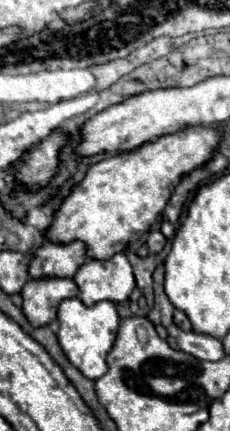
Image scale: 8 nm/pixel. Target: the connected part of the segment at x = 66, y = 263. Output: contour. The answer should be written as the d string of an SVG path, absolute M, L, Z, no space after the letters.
M46 241L40 249L36 249L28 273L32 279L72 277L76 273L76 267L80 267L84 261L88 261L88 257L80 241L74 241L70 245Z

